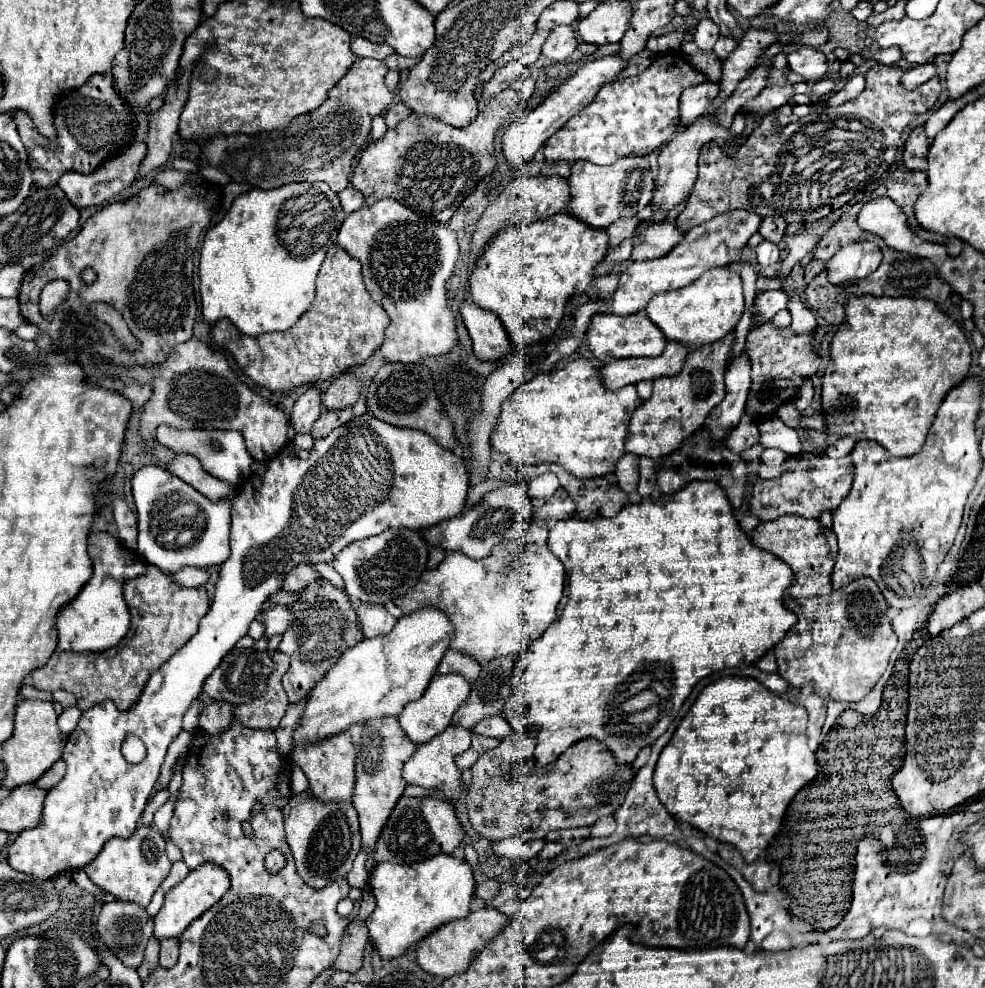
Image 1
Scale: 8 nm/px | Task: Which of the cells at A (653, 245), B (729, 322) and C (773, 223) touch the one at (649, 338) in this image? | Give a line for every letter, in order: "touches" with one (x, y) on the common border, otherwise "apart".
A: apart
B: touches (656, 325)
C: apart

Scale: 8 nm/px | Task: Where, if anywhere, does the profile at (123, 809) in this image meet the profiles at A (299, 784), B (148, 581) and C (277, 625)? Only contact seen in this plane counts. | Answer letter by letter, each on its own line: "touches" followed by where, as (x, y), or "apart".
A: apart
B: touches (153, 671)
C: touches (261, 609)

